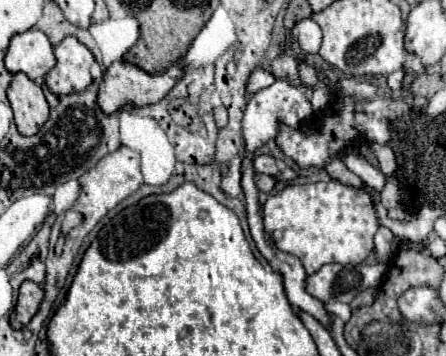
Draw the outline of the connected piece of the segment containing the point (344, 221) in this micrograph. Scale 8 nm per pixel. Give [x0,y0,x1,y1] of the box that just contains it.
[262,181,380,275]

